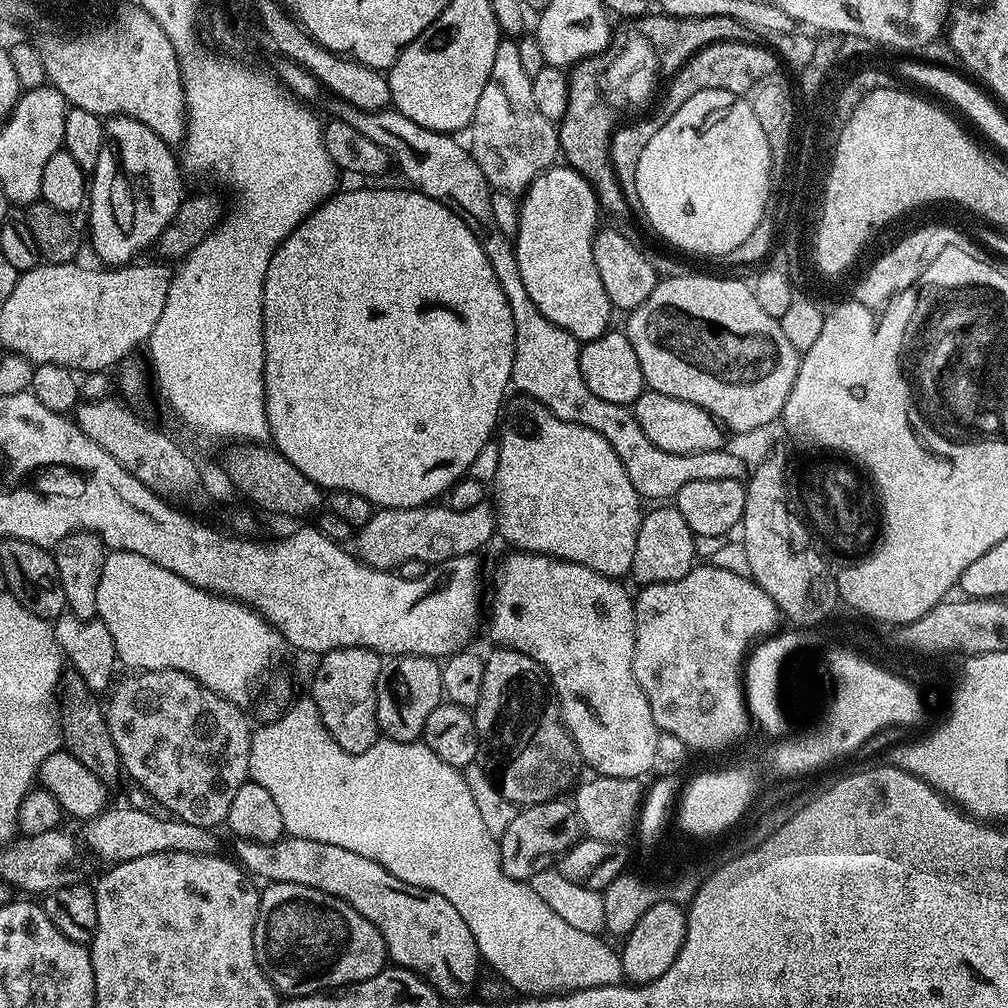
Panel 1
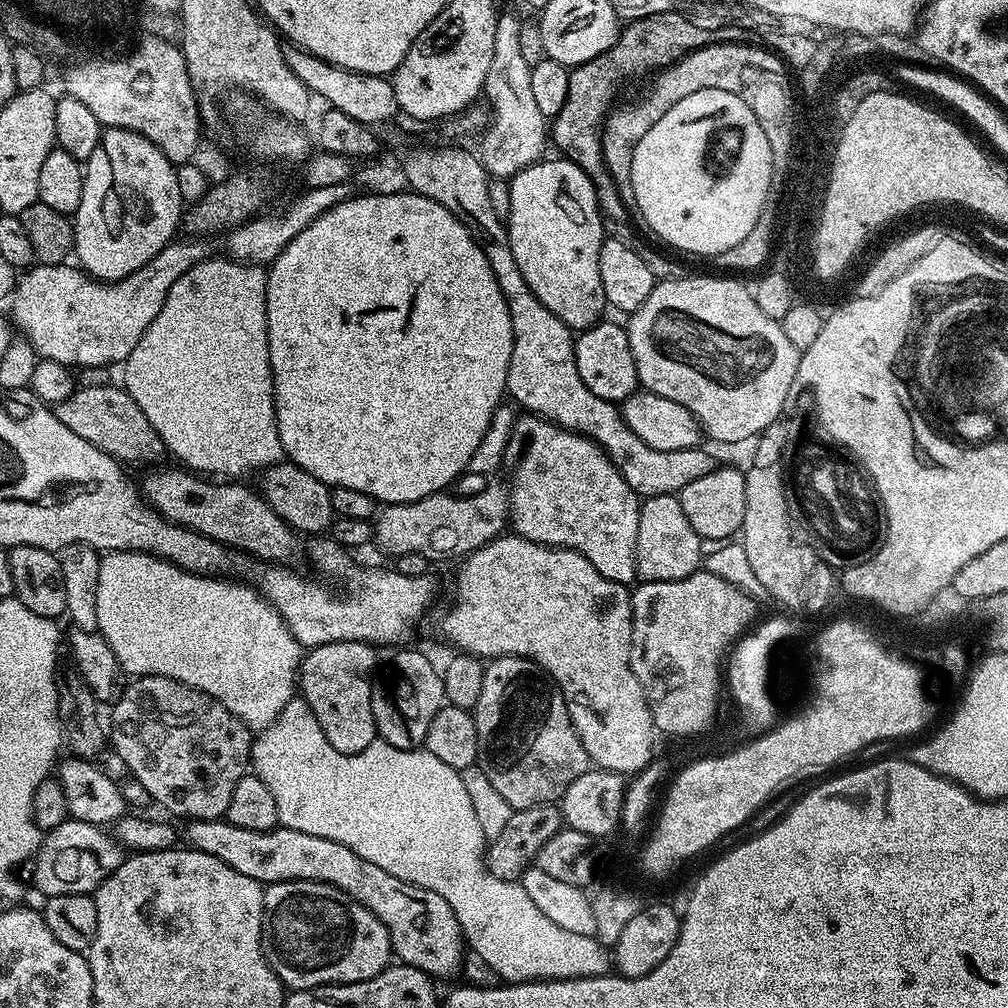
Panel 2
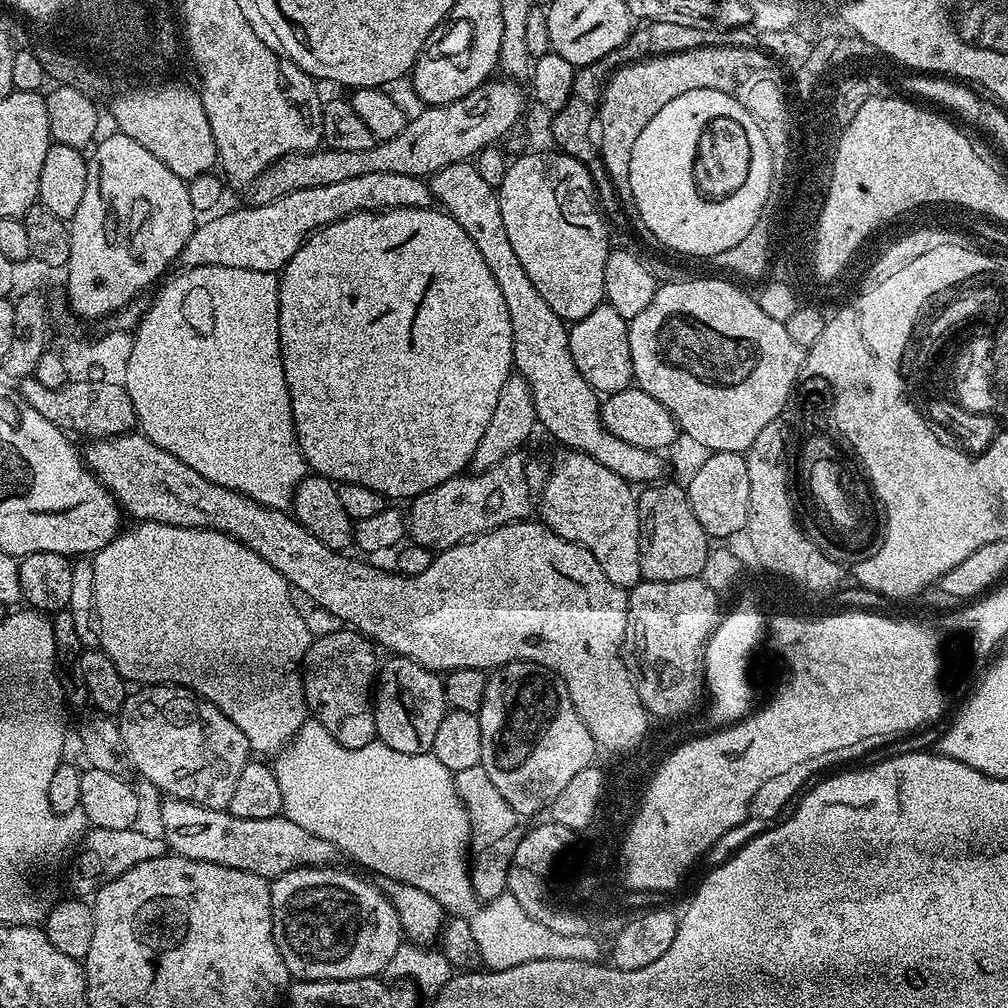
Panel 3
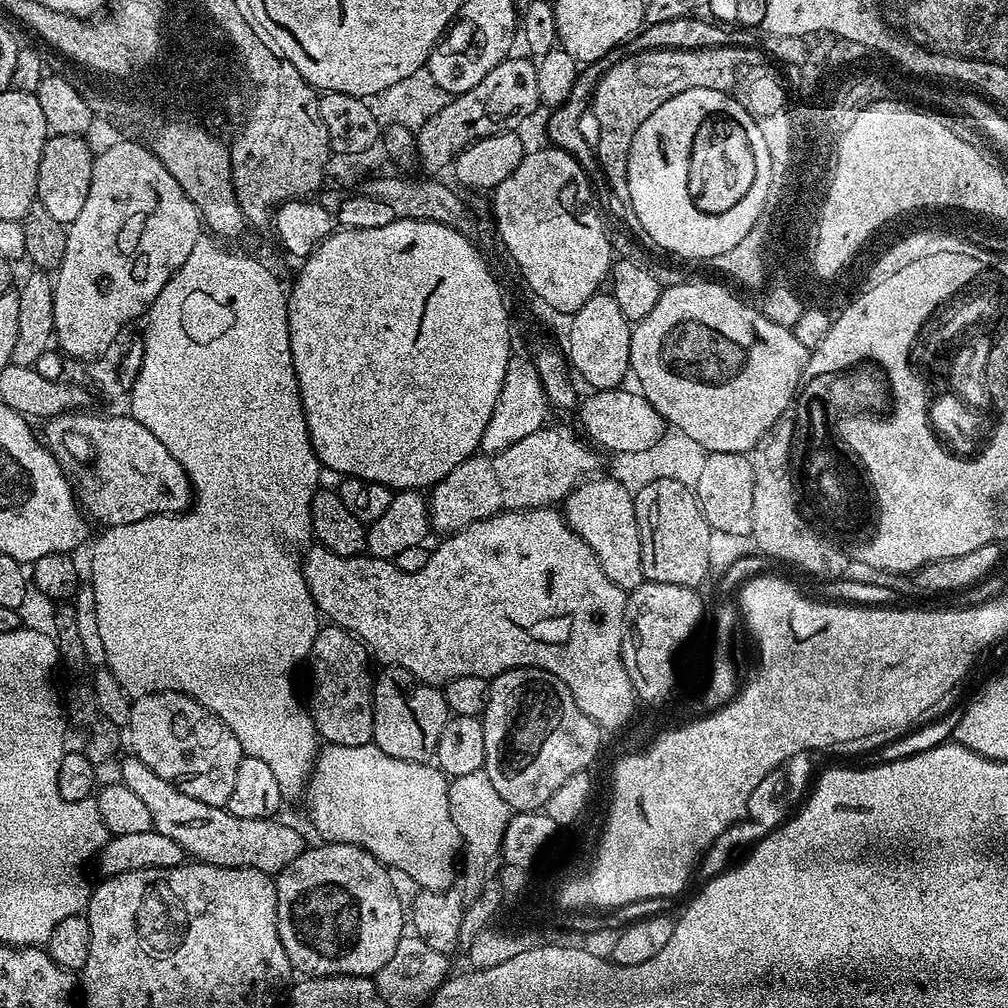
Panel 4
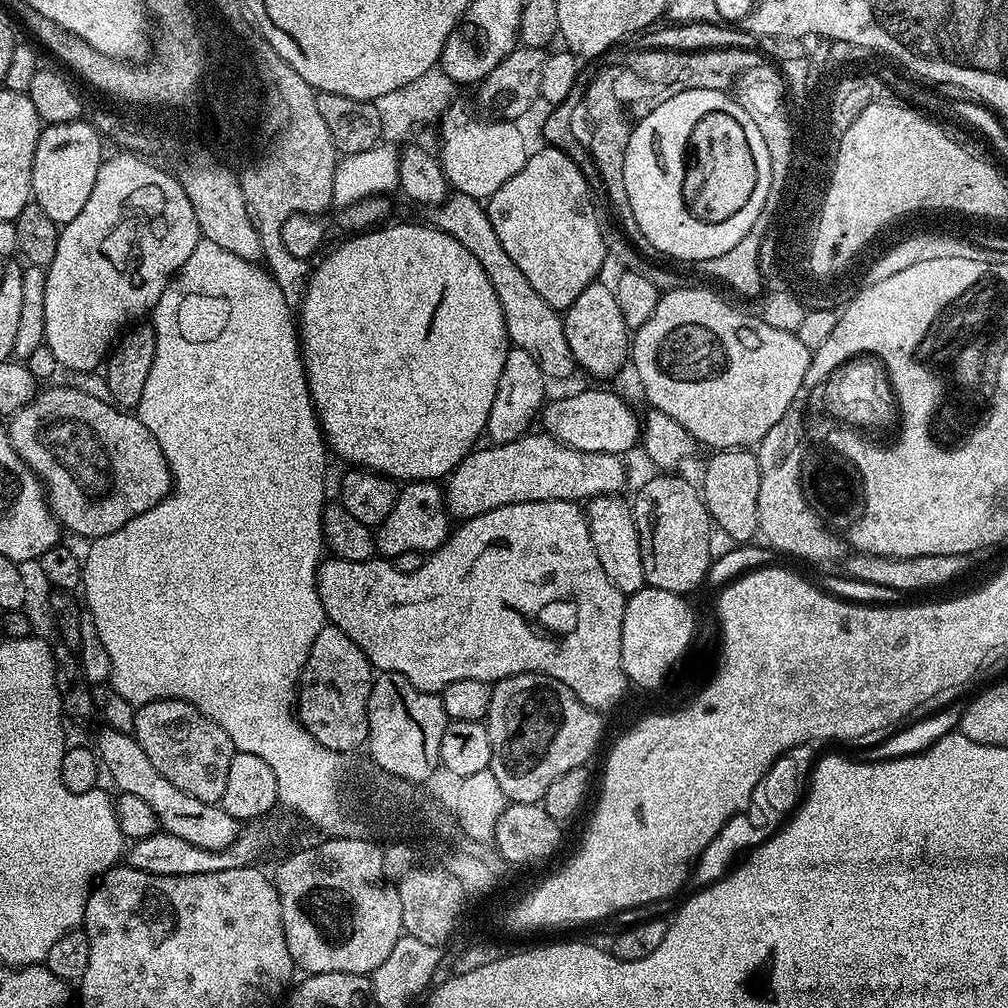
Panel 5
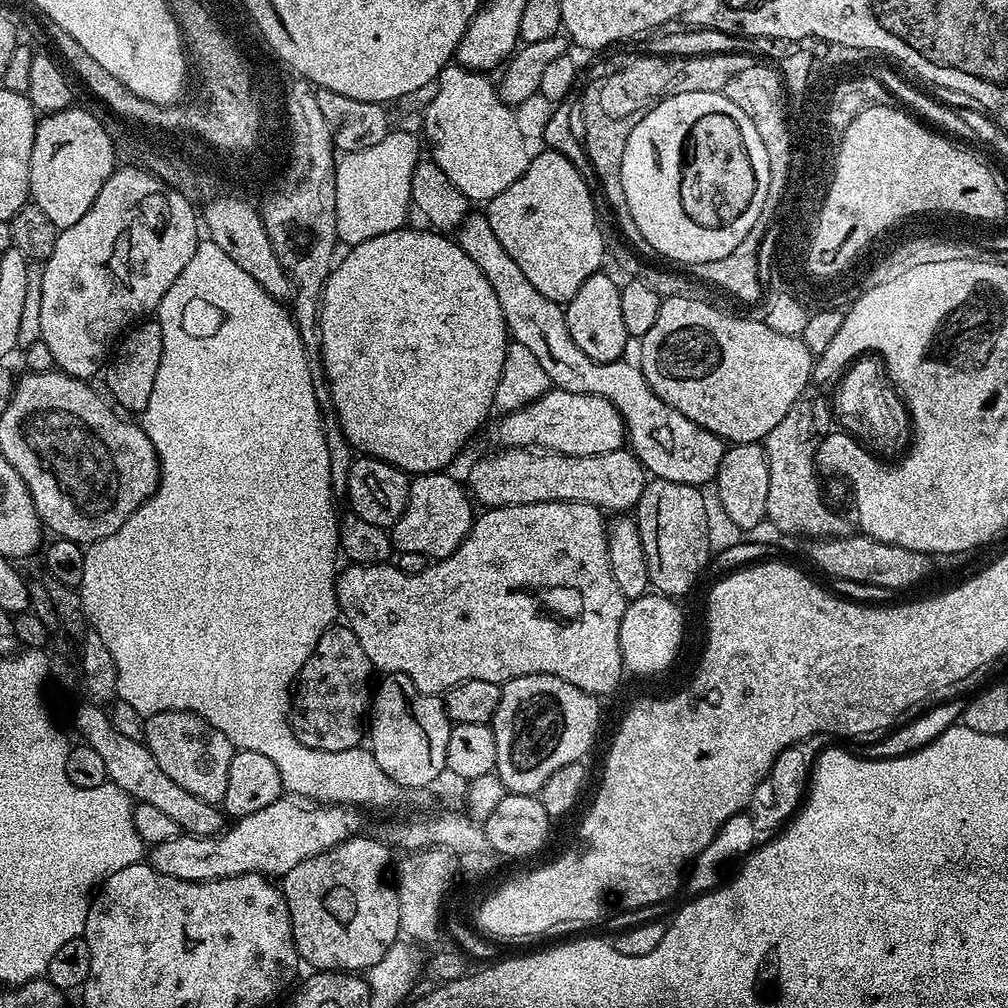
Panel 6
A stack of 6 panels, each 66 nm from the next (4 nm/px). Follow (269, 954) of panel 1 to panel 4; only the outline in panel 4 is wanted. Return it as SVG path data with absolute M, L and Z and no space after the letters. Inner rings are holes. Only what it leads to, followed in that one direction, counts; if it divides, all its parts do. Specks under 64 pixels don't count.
M320 842L317 848L312 848L312 846L305 847L304 852L298 854L298 858L294 858L294 862L290 862L290 866L286 866L280 872L275 873L276 893L278 894L278 938L282 938L282 950L286 950L286 958L291 962L293 969L295 969L297 973L300 972L300 974L308 978L313 976L366 976L372 978L375 977L376 972L382 970L382 966L393 957L395 947L398 946L400 937L405 935L406 932L406 904L400 901L400 896L396 893L396 888L392 885L392 880L388 875L390 875L389 869L381 864L380 860L376 856L373 856L371 852L367 852L364 848L359 848L356 844L338 844L335 842Z

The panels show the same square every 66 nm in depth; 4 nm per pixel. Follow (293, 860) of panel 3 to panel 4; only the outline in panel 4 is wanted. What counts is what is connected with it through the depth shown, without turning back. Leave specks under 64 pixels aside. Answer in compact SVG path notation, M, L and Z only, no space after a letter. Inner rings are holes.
M131 754L125 756L120 764L119 783L134 790L150 810L153 829L178 842L193 861L223 868L256 868L259 872L275 874L290 866L290 862L304 852L306 841L300 837L299 830L283 824L280 818L238 818L230 814L227 807L206 806L206 802L190 798L190 794L177 788L172 781L158 778L142 758Z

